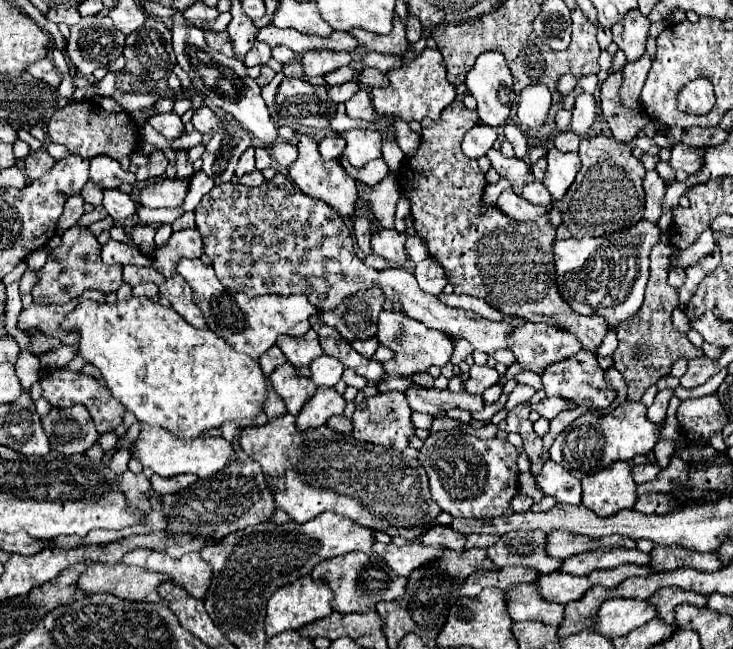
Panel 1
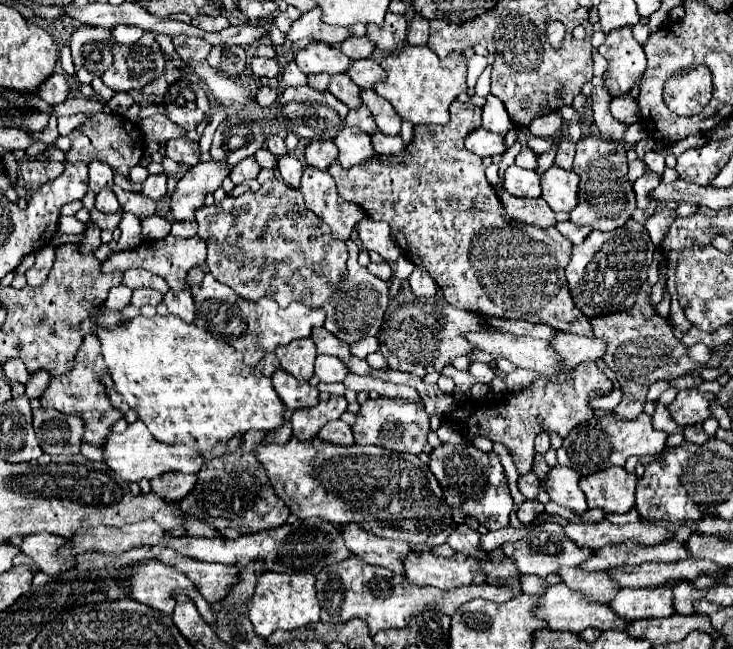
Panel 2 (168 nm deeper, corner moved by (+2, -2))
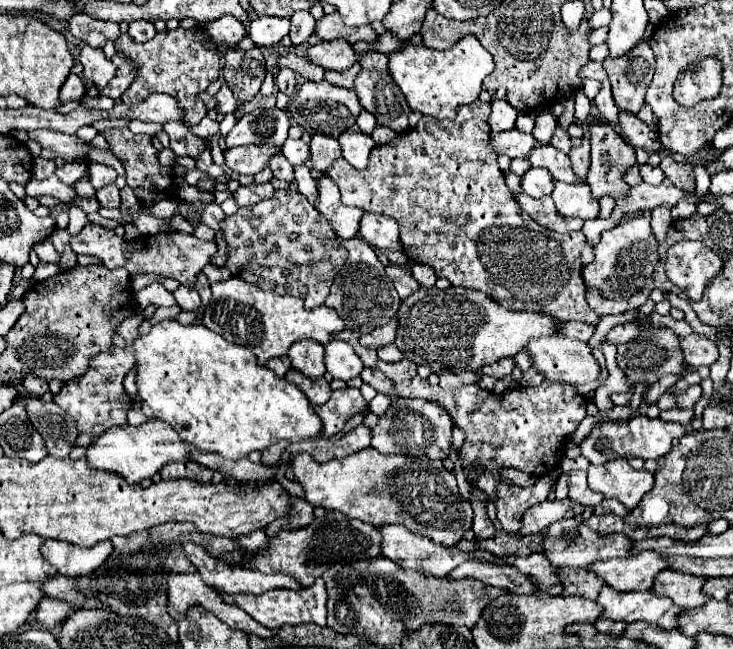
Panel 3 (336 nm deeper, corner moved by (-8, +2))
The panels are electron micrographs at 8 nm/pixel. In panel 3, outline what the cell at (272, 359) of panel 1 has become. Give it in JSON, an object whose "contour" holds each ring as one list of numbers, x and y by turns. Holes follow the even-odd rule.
{"contour":[[283,356,283,358,273,358,271,362,267,362,267,368,271,368,277,376,285,376,285,372,291,368,291,360,287,358,287,356]]}

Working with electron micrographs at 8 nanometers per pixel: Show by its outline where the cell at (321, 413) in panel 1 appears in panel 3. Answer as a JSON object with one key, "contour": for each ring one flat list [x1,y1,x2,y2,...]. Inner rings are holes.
{"contour":[[343,388,343,390,333,390,331,398,323,406,315,406,315,412,319,414,323,422,323,434,325,438,331,438,339,434,345,426,345,422,367,408,367,402,363,400,361,392,357,388]]}

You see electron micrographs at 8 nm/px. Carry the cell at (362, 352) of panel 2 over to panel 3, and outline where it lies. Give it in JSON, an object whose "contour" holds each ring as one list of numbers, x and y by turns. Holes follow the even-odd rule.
{"contour":[[389,320,385,326,381,328,375,328,371,334,365,334,361,336,361,346,365,348,381,348,381,346,387,346,395,340,395,330,397,330,397,320]]}

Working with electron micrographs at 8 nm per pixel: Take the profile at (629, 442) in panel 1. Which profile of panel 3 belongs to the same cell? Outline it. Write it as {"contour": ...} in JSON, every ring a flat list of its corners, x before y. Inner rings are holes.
{"contour":[[633,416,623,424,615,424,615,422,605,422,605,424,597,424,591,434,581,442,581,454,585,458,589,458,591,464,605,464,613,458,643,458,643,460,657,460,659,456,665,456,671,450,671,442,675,438,685,436,685,428,681,424,673,424,673,422,663,422,661,418,649,418,649,416]]}

